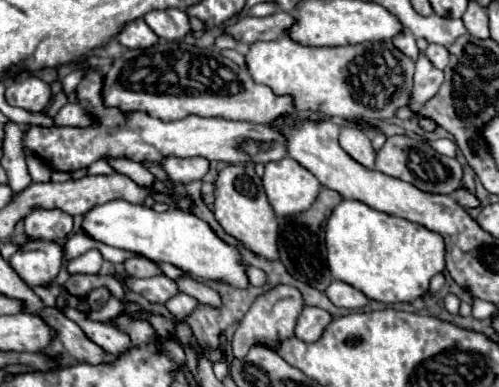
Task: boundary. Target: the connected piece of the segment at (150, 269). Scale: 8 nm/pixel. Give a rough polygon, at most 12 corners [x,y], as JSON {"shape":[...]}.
{"shape":[[144,257],[126,259],[130,277],[154,277],[162,273],[156,263]]}

